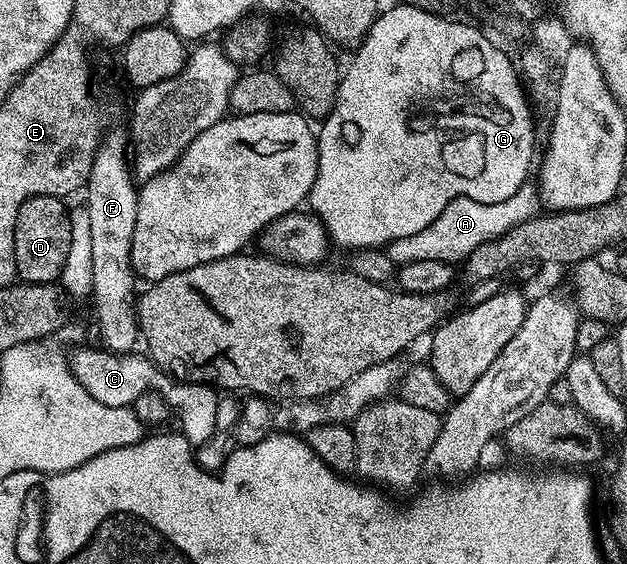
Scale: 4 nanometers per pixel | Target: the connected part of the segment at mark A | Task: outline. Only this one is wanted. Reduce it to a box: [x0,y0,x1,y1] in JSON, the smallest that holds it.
[384,184,540,264]

